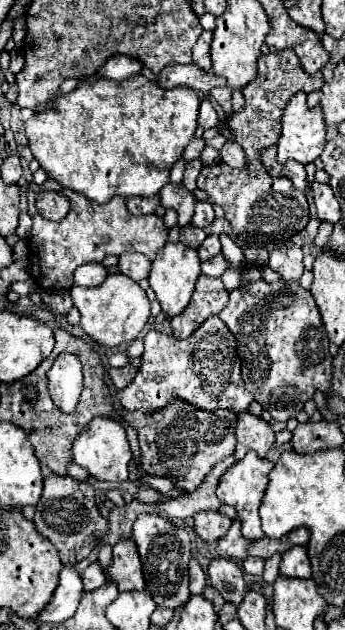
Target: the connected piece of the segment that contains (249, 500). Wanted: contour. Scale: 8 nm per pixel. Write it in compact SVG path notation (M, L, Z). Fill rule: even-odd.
M247 452L247 456L239 462L235 462L219 480L217 486L217 498L223 504L229 504L237 510L237 516L241 520L241 532L245 538L249 540L259 540L263 538L263 530L261 530L261 520L259 520L259 504L265 496L265 490L269 486L269 472L273 470L273 462L269 462L267 458L259 458L255 452Z

